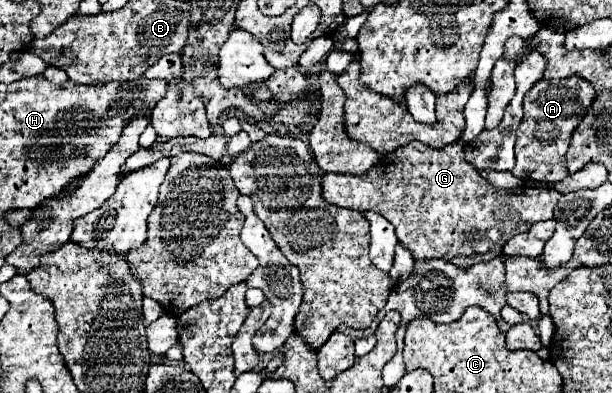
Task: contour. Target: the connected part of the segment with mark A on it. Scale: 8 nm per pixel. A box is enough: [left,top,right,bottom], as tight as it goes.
[512,77,594,183]

